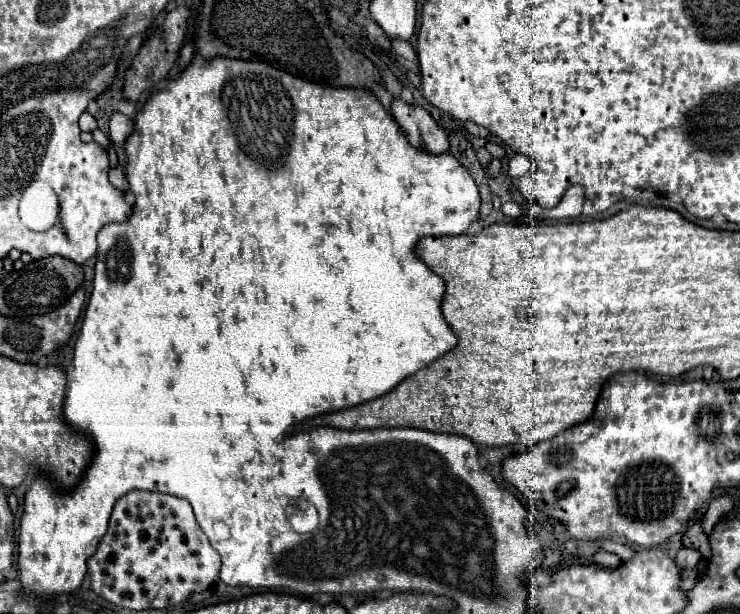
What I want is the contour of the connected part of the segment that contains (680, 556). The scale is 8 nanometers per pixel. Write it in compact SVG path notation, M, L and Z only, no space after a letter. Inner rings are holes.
M681 547L677 551L677 557L675 557L675 563L679 563L681 569L695 569L697 563L701 559L701 553L695 551L695 549L687 549L687 547Z

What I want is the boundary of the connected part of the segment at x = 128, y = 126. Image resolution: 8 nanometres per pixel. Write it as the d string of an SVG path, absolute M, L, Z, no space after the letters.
M115 113L109 123L111 141L115 145L123 145L131 133L133 133L133 117L127 117L123 113Z

